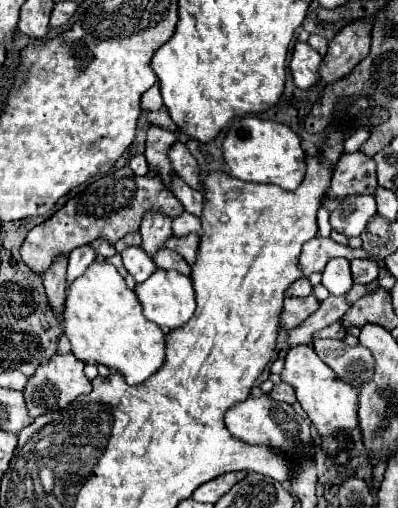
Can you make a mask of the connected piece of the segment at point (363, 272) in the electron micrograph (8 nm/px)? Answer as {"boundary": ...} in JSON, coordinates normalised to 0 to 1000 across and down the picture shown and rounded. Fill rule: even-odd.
{"boundary":[[[882,512],[892,559],[927,559],[952,543],[952,524],[937,512]]]}

